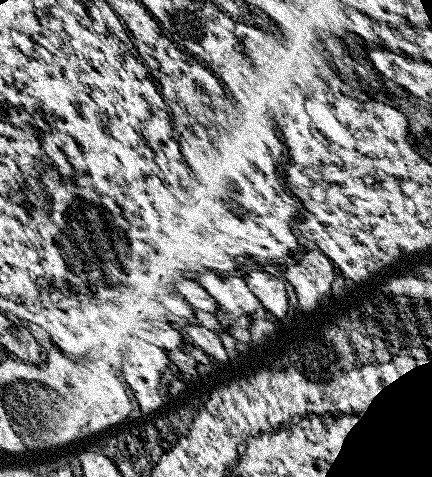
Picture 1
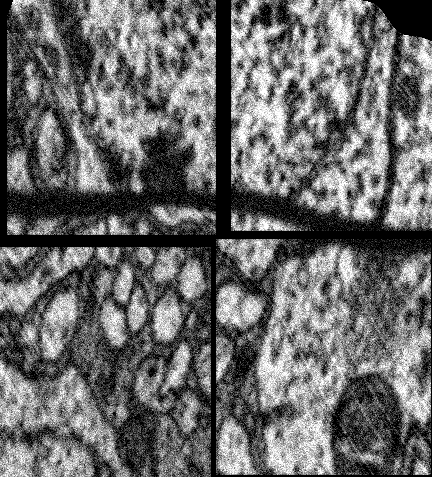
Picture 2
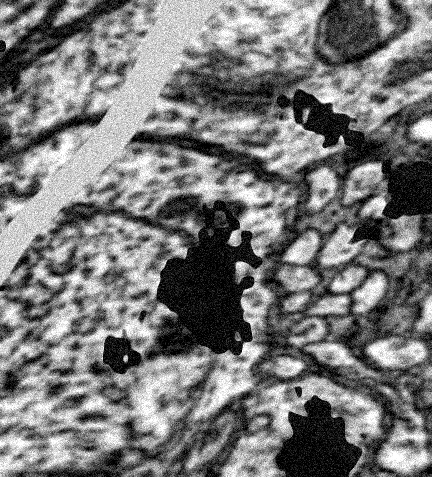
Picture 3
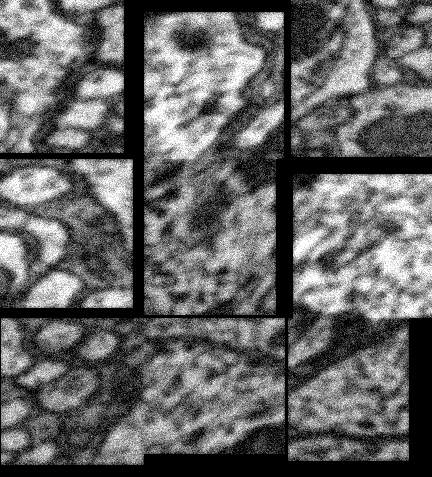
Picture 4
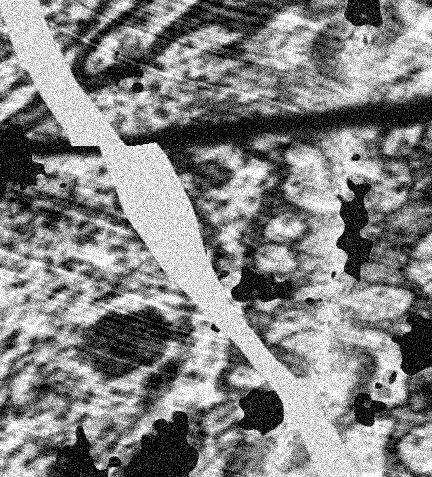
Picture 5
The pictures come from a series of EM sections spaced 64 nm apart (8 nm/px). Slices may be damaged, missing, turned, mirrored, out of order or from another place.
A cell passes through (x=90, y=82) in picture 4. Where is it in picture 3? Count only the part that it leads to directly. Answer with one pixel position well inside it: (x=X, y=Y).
(x=306, y=248)

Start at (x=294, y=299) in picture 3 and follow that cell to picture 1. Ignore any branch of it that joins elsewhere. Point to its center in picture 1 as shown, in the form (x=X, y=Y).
(x=203, y=302)

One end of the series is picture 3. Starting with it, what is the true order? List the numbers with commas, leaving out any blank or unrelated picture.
3, 2, 5, 4, 1

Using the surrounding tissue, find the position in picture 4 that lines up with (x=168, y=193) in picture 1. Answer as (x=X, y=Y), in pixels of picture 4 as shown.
(x=255, y=378)

